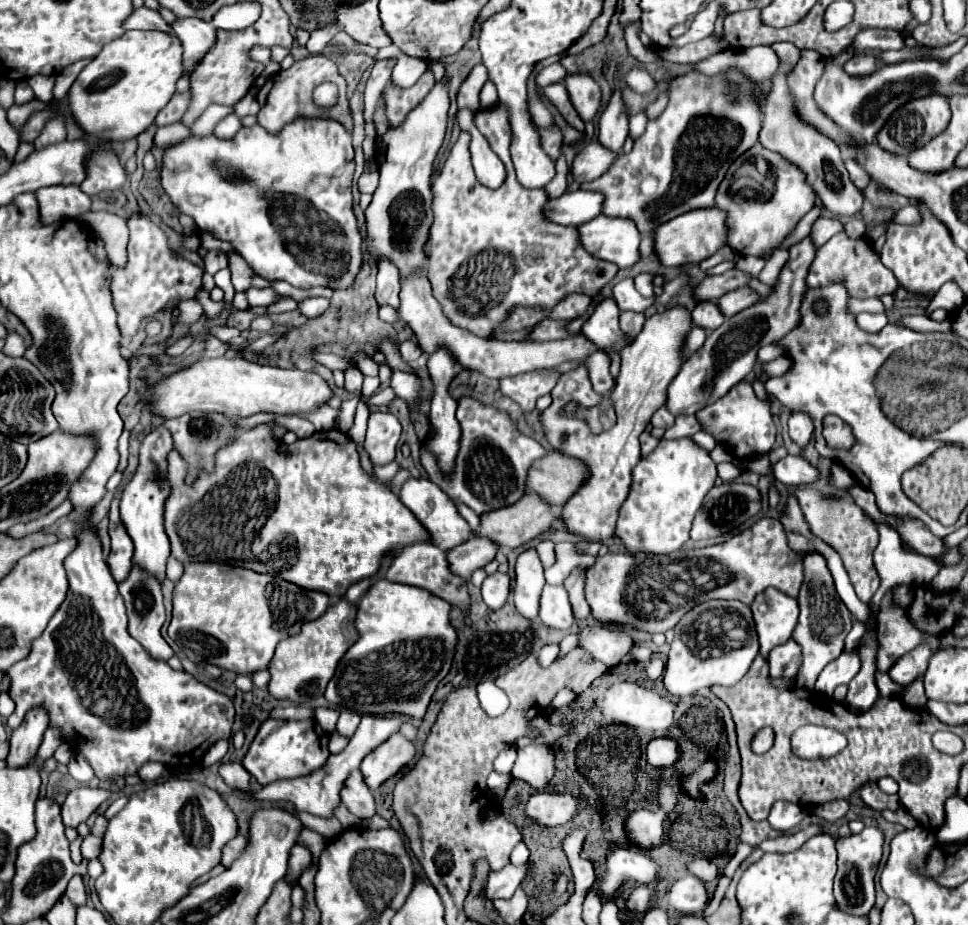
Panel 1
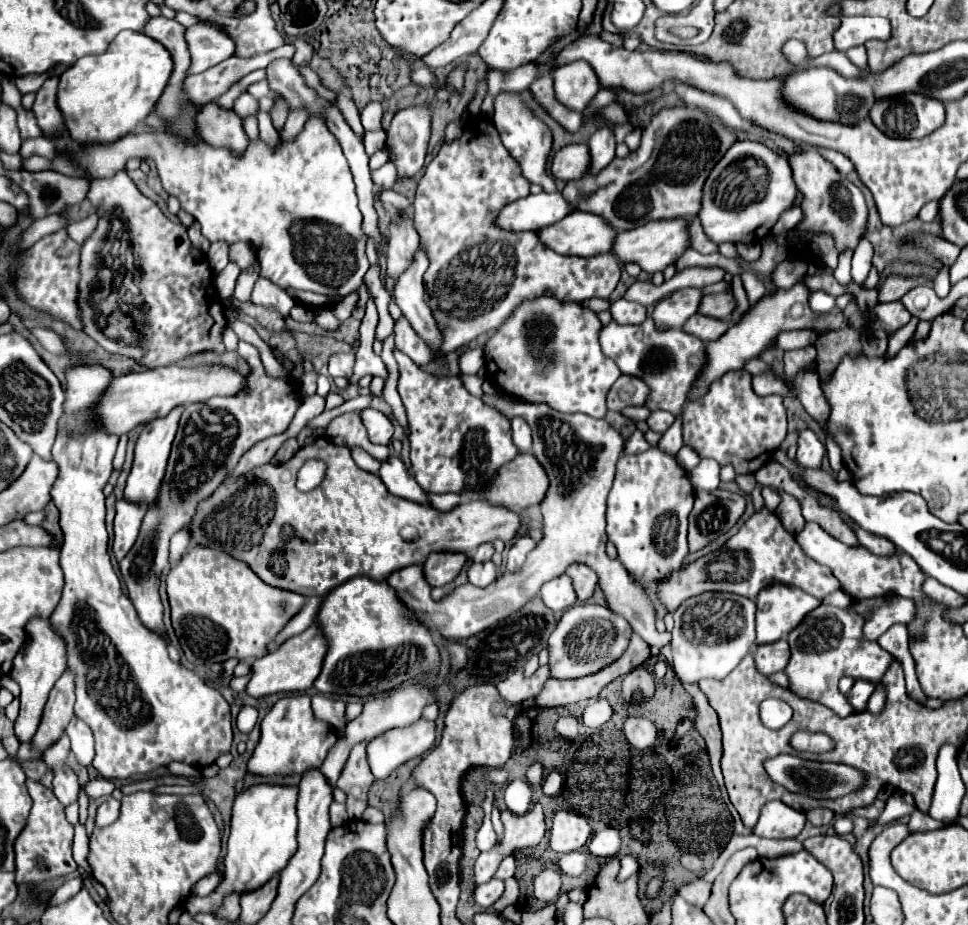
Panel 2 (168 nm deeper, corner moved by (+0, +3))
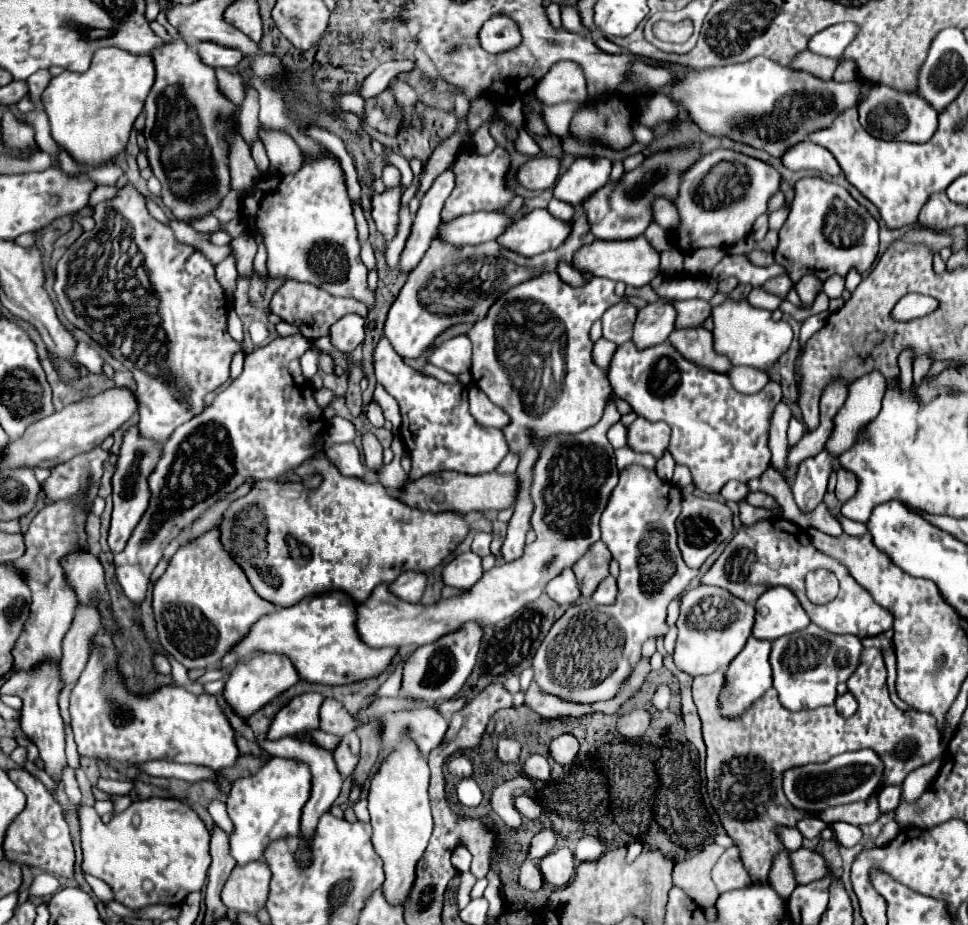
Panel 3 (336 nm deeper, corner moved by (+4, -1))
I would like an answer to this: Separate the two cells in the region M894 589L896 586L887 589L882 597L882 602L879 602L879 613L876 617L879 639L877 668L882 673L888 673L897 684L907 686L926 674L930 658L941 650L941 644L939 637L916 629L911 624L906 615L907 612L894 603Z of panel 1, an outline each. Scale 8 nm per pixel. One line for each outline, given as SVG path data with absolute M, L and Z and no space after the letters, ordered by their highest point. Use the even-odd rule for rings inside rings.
M896 586L884 593L876 617L879 639L877 668L882 673L890 672L898 659L910 654L920 645L927 645L933 654L941 650L939 637L916 629L909 621L907 612L894 603L894 589Z
M920 645L910 654L903 655L898 659L897 663L890 668L888 675L899 685L910 685L918 677L926 674L927 665L932 657L933 653L930 652L929 647Z

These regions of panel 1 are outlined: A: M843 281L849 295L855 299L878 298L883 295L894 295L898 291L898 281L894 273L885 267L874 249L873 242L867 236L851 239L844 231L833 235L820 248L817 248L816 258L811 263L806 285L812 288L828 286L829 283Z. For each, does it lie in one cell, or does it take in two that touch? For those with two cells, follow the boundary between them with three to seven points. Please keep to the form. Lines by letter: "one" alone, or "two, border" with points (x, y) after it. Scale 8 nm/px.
A: one

